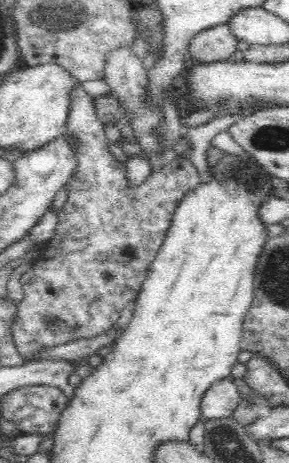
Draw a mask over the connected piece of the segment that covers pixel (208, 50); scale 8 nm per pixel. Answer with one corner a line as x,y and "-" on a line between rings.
223,23
199,32
191,40
187,52
205,63
213,63
217,60
226,62
237,51
239,41
230,23

